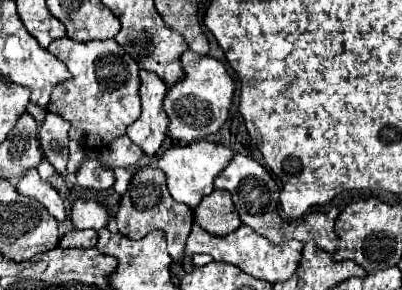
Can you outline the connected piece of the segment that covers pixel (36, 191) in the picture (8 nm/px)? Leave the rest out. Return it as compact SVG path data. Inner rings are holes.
M31 169L31 171L25 173L25 177L17 183L17 191L19 191L21 195L27 195L27 197L37 199L37 201L49 211L49 215L55 217L59 223L69 219L63 199L59 197L59 193L57 193L47 181L43 181L43 179L39 177L37 169Z

